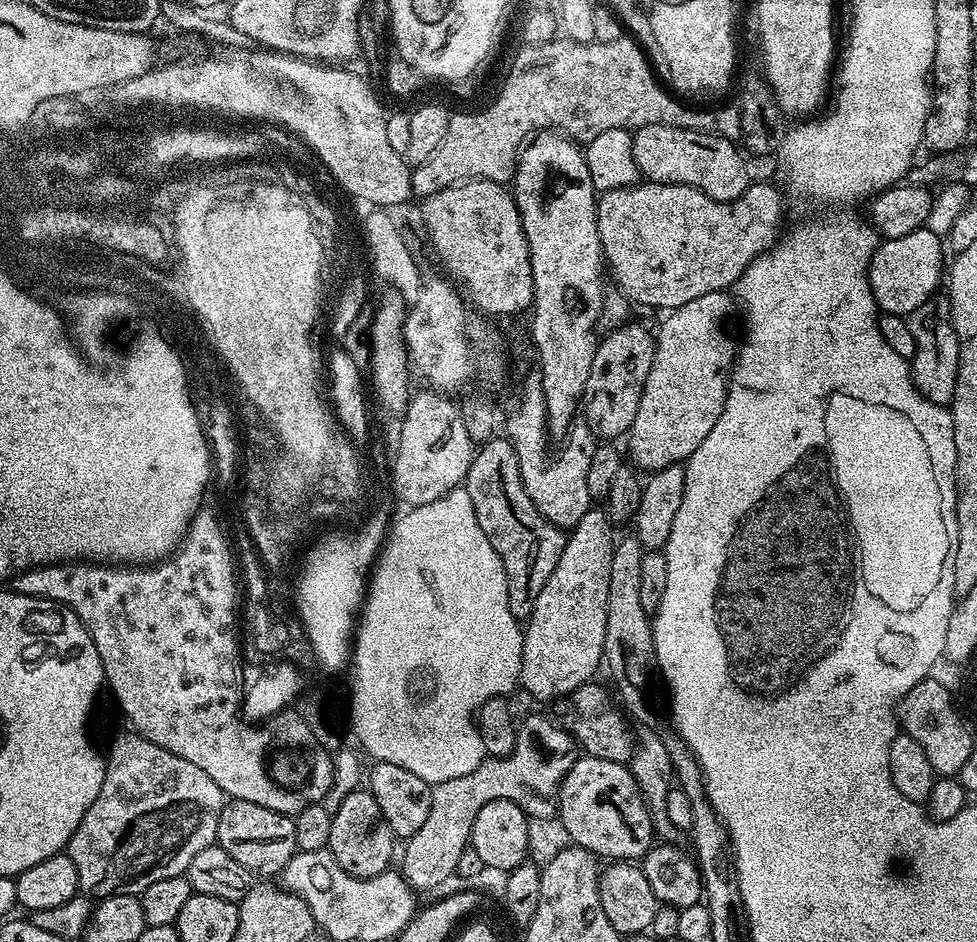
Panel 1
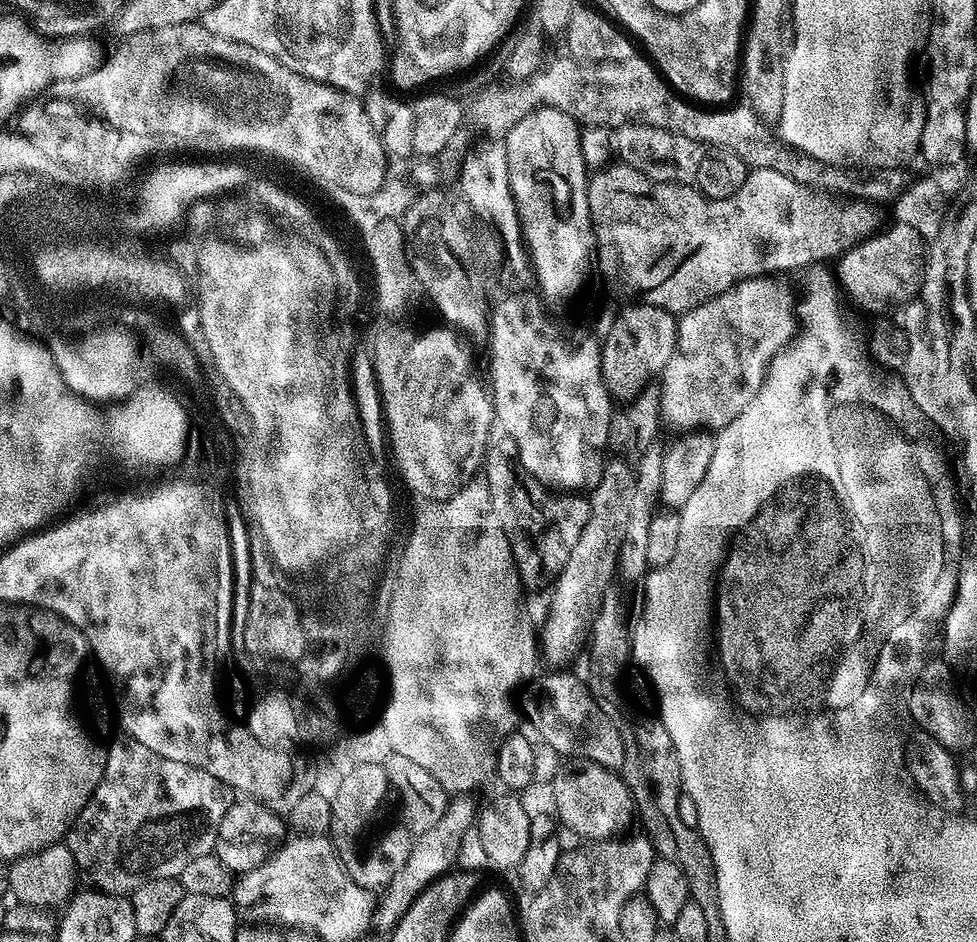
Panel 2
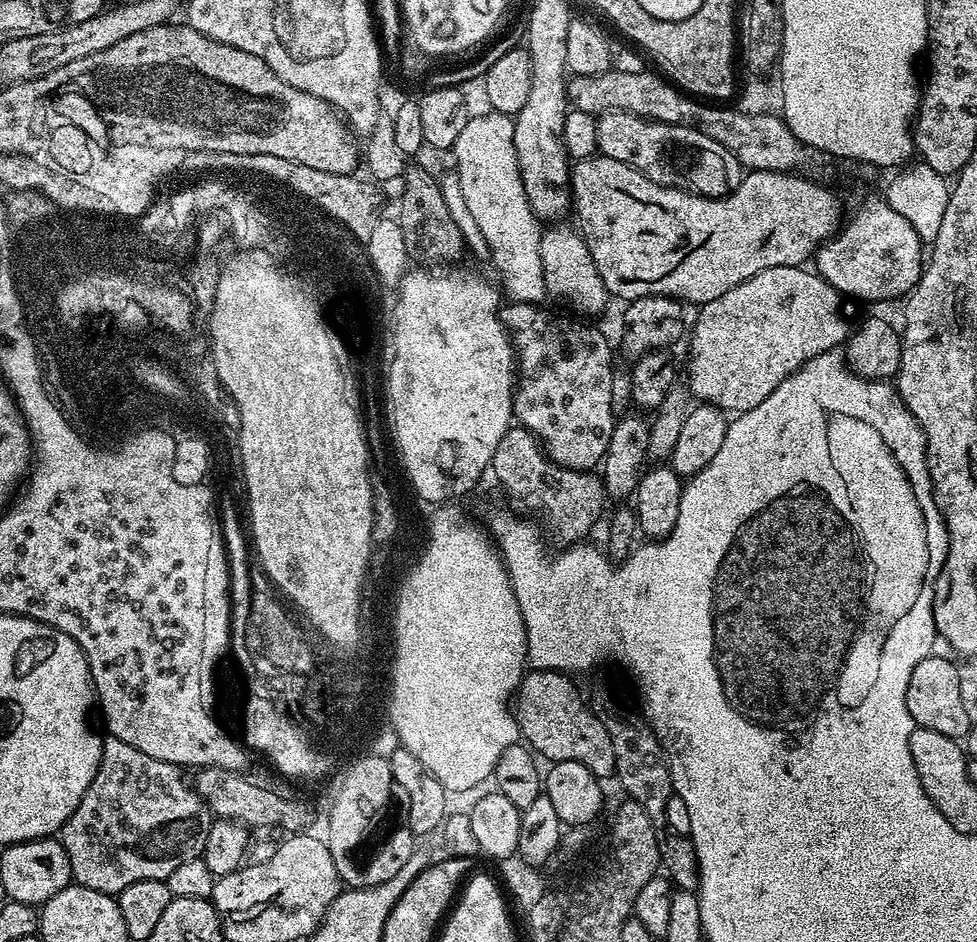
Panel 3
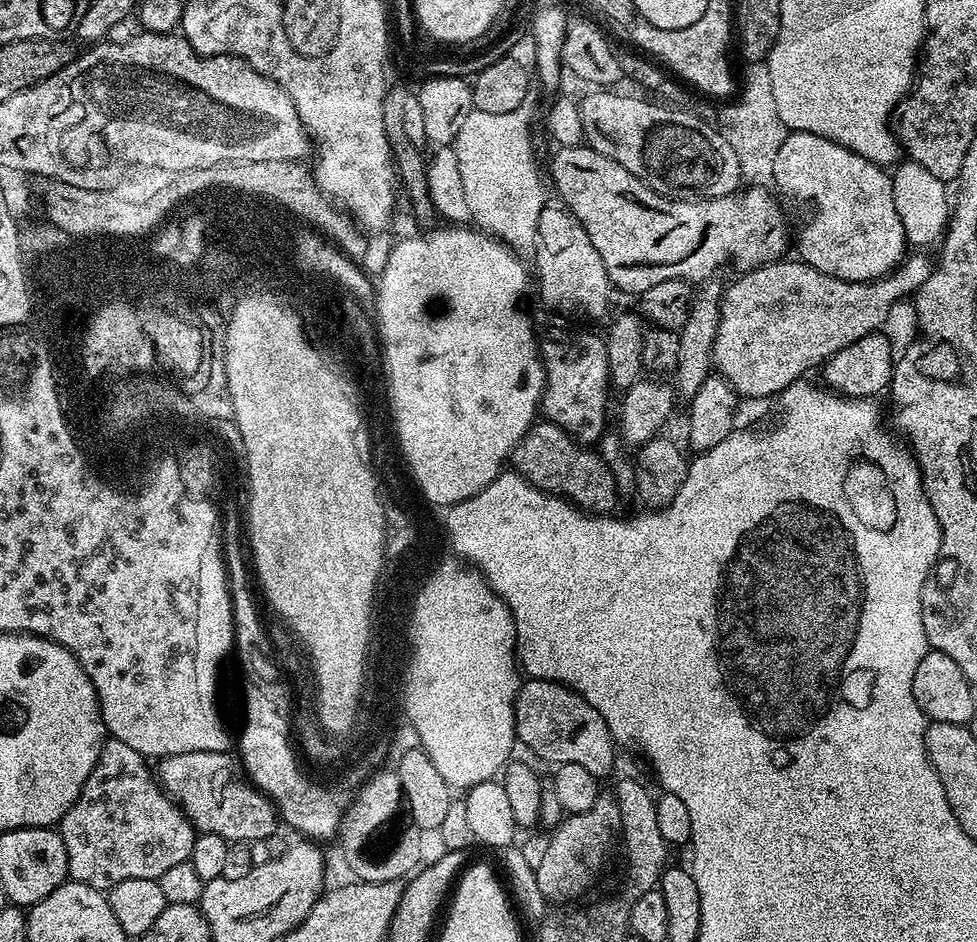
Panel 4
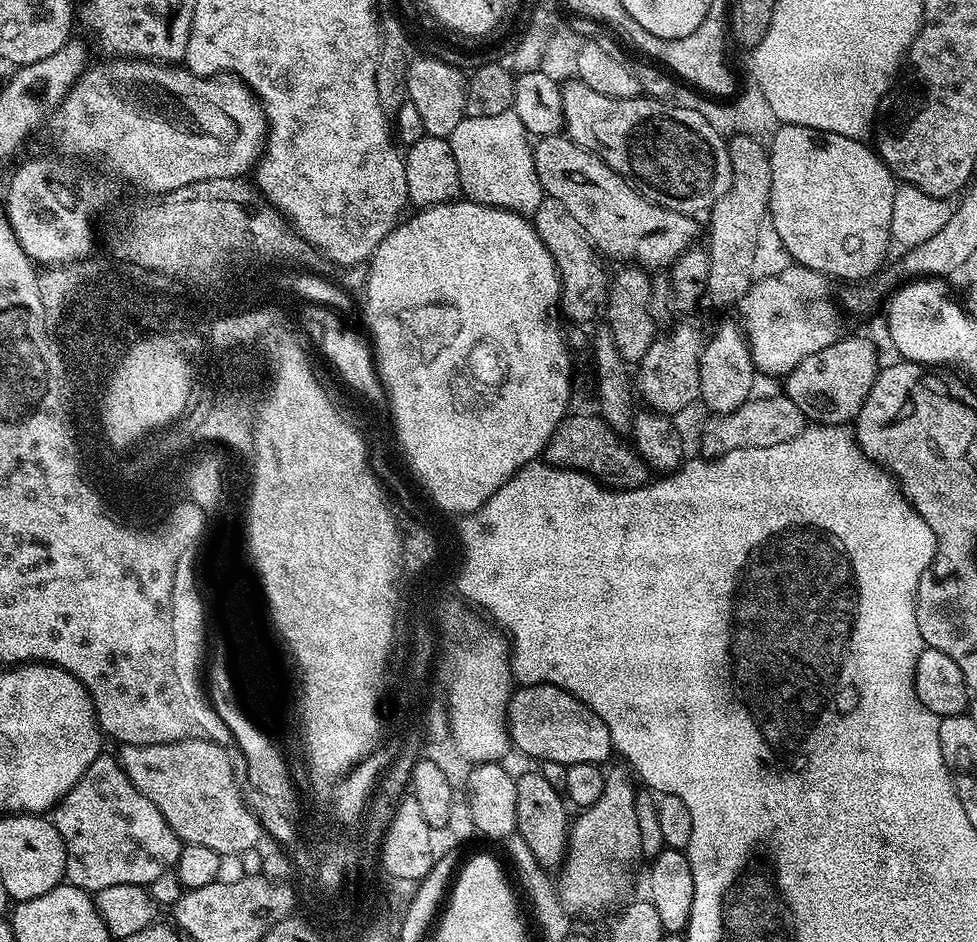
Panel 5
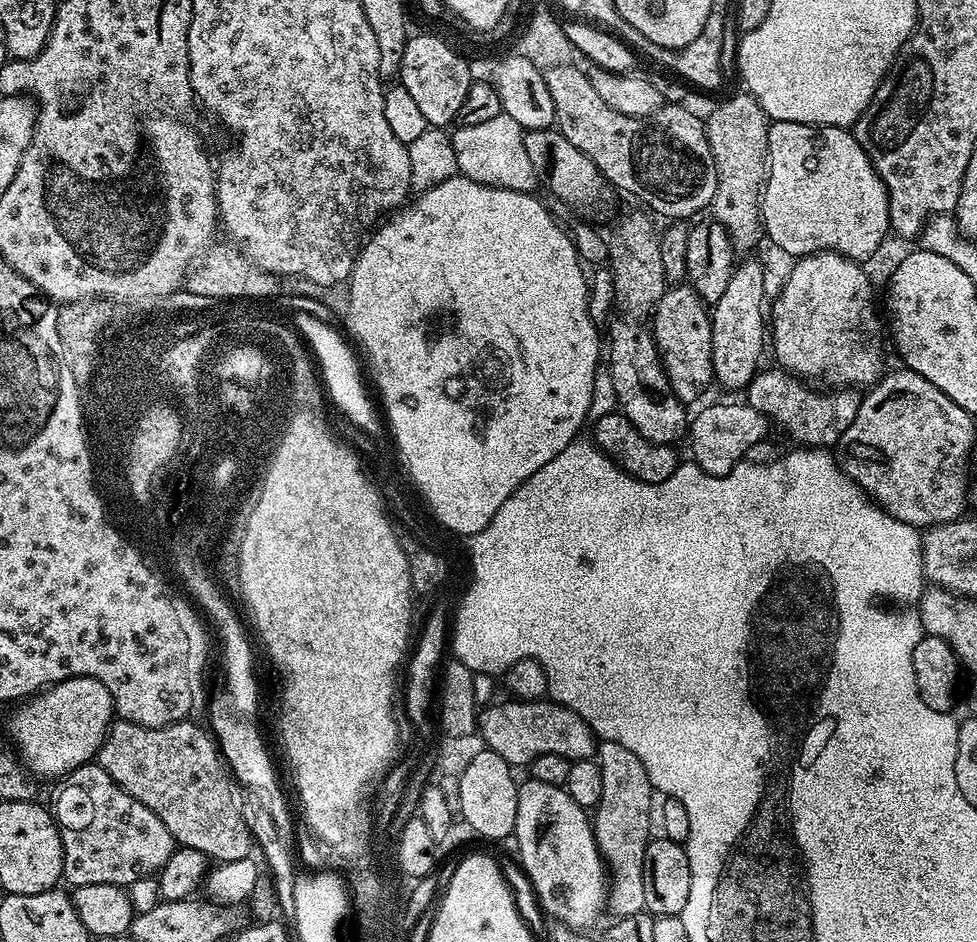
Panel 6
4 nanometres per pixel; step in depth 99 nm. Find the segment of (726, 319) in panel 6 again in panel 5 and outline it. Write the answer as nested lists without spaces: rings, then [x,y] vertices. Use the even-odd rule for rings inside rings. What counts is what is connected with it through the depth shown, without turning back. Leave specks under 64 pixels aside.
[[[735,319],[724,320],[716,328],[712,337],[703,341],[700,350],[700,398],[699,403],[709,408],[715,415],[730,414],[738,410],[743,403],[752,399],[758,373],[743,327]]]

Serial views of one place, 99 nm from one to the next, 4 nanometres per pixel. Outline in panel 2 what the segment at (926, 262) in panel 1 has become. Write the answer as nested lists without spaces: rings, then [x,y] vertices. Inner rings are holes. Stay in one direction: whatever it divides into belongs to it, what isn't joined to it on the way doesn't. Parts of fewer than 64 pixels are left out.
[[[896,222],[893,228],[885,227],[862,244],[849,248],[841,257],[842,278],[840,284],[846,293],[847,299],[857,304],[860,308],[865,308],[868,312],[876,312],[872,314],[888,314],[892,308],[892,304],[903,305],[909,298],[917,295],[920,282],[924,274],[926,265],[926,241],[920,236],[917,230],[912,229],[908,225]]]

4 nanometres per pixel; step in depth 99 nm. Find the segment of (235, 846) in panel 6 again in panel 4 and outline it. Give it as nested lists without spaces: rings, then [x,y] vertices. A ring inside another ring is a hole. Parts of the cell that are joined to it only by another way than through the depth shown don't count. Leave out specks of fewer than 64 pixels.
[[[227,751],[191,752],[190,754],[174,754],[165,756],[159,761],[158,779],[160,787],[179,804],[185,816],[192,822],[197,833],[220,835],[227,842],[233,840],[248,840],[247,842],[262,842],[268,835],[278,830],[278,811],[272,800],[251,783],[245,775],[243,767],[235,755],[227,756]]]

